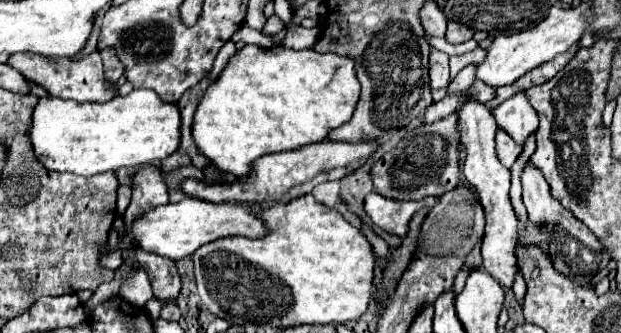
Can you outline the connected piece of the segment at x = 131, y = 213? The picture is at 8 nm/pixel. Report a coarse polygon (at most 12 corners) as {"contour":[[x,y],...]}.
{"contour":[[143,166],[123,214],[127,228],[145,212],[169,202],[157,166]]}

